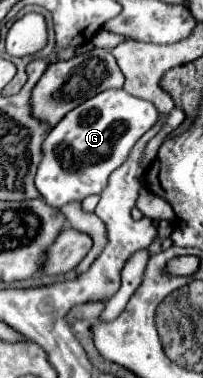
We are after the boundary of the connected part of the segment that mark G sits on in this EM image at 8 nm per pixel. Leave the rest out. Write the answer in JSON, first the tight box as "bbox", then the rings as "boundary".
{"bbox":[35,89,155,207],"boundary":[[[109,89],[87,99],[69,111],[43,141],[41,163],[35,175],[37,191],[53,207],[61,207],[69,201],[83,201],[93,193],[99,195],[109,175],[127,161],[133,145],[155,123],[155,105],[139,97],[129,97],[123,89]]]}

